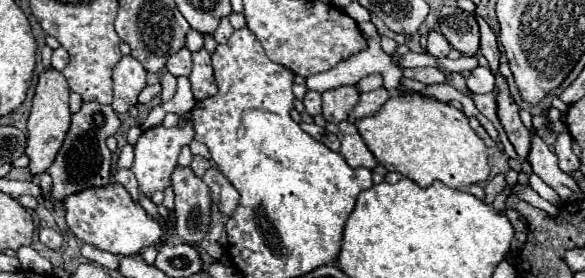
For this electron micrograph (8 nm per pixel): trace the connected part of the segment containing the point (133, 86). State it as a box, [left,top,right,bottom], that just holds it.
[114,56,146,112]

